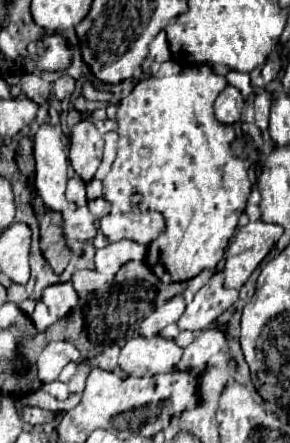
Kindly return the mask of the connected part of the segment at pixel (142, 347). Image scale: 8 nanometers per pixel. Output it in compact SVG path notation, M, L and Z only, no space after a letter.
M161 335L153 337L133 337L127 339L121 347L117 367L125 375L143 377L171 373L177 369L177 363L183 355L183 349Z

